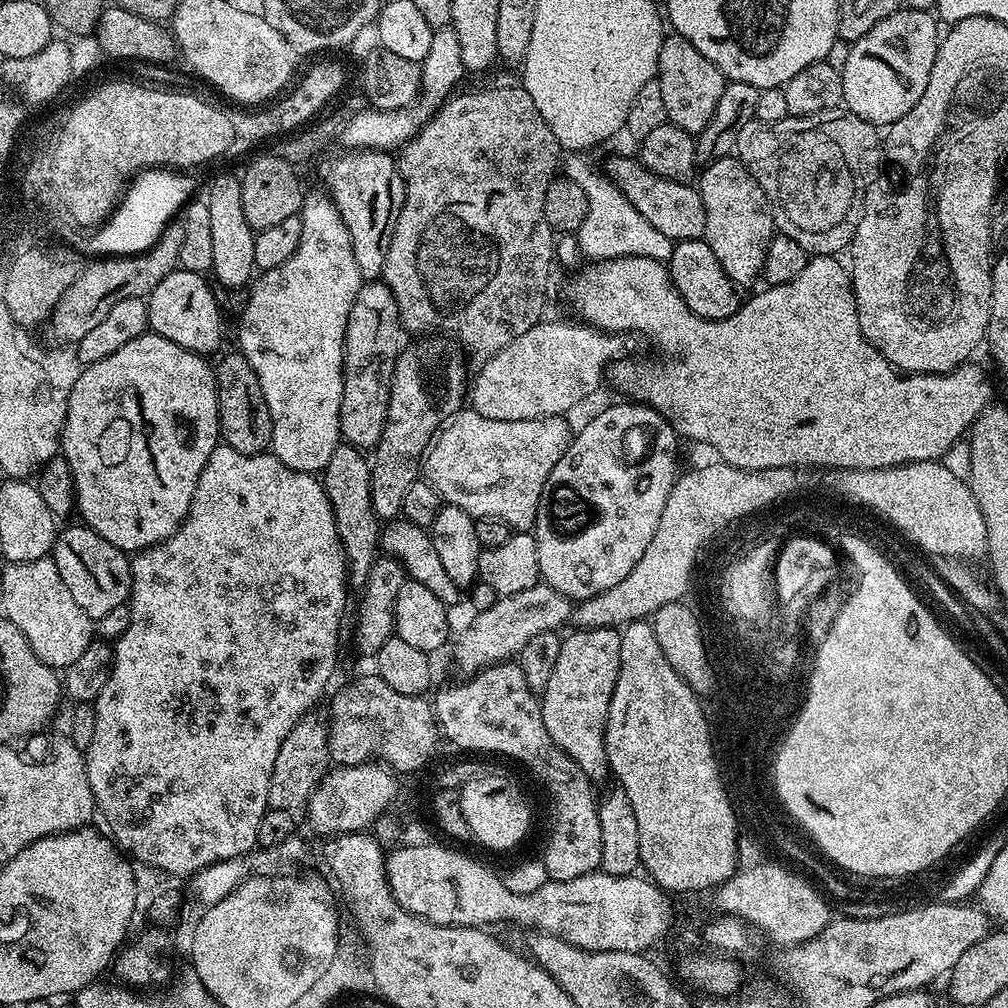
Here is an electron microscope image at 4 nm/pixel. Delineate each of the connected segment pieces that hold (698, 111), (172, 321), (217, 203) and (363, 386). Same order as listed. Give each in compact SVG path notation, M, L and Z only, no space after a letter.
M675 34L665 35L662 50L658 54L658 70L656 79L662 86L662 98L666 101L666 114L668 123L676 124L682 130L698 134L710 122L714 114L714 106L718 106L718 98L722 98L726 78L686 38Z
M183 270L166 274L146 298L149 329L191 352L209 354L214 351L220 344L222 313L212 293L213 285L206 281L204 276Z
M234 174L234 176L214 177L208 184L206 199L212 228L212 248L214 249L212 272L214 277L216 276L215 283L227 288L244 288L257 271L254 262L256 233L249 229L246 214L240 208L240 176Z
M364 282L354 298L344 339L344 385L340 407L340 435L343 443L361 450L375 449L386 426L392 393L394 366L406 343L400 323L398 302L383 282Z

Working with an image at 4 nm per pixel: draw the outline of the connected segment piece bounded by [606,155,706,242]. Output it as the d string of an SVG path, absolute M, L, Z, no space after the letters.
M635 155L610 157L606 175L629 200L630 205L638 210L638 214L646 218L656 230L666 234L668 239L675 242L703 237L706 230L706 206L702 206L700 193L692 184L679 184L654 174Z

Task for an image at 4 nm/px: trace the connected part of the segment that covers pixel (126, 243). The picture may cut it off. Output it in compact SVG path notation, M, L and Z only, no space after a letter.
M144 170L127 185L111 216L92 232L92 248L100 248L100 258L105 256L131 256L145 252L162 234L162 230L193 199L196 184L191 175L176 170Z

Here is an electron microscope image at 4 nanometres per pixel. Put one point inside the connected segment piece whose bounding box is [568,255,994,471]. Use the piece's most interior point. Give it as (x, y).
(791, 369)

